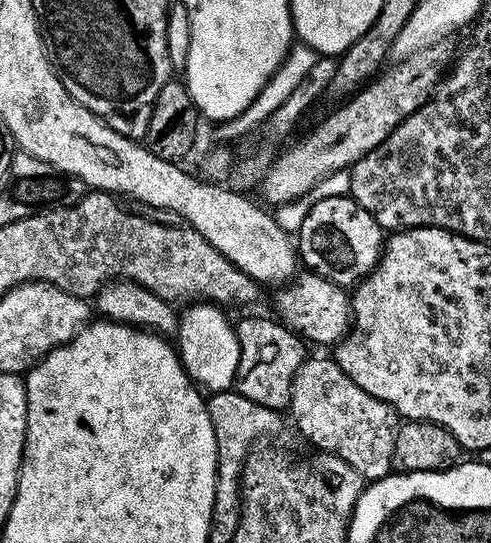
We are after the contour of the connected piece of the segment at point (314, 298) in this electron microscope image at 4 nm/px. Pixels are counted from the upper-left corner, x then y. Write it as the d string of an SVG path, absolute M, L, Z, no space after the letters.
M300 272L277 290L280 291L276 294L275 317L300 335L305 343L317 342L320 346L332 348L347 336L352 325L352 303L345 287L311 272Z

